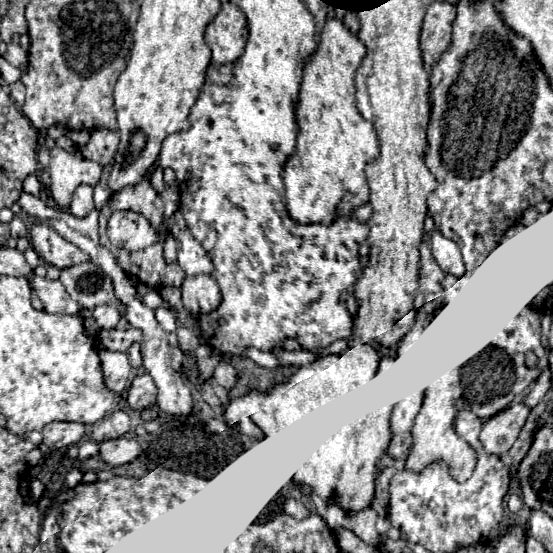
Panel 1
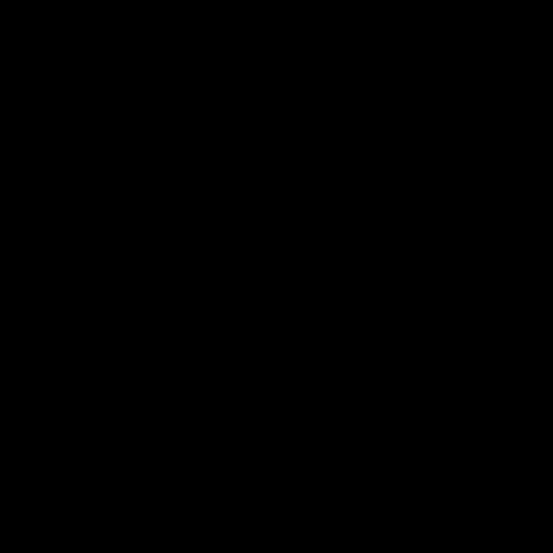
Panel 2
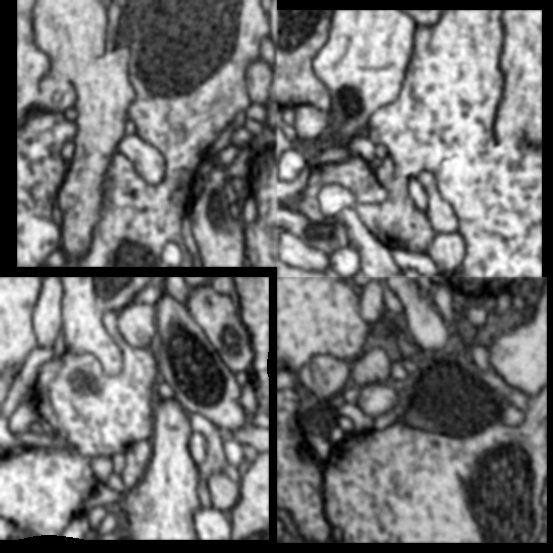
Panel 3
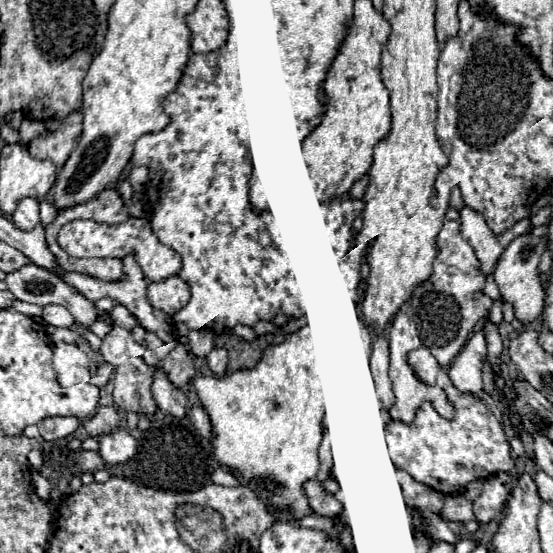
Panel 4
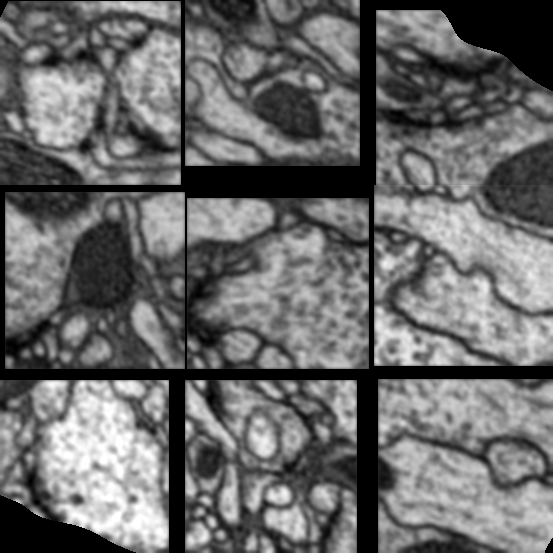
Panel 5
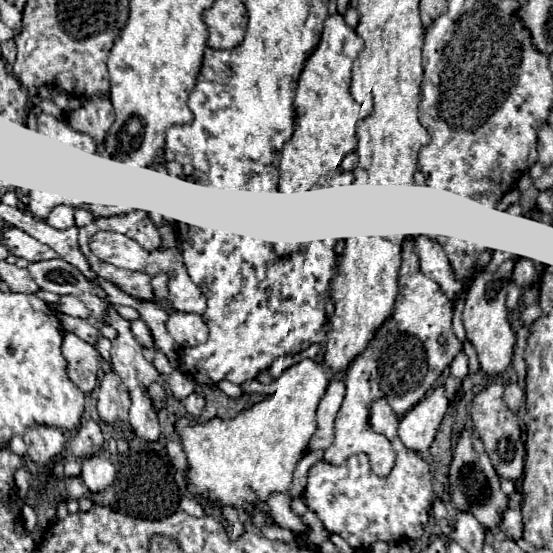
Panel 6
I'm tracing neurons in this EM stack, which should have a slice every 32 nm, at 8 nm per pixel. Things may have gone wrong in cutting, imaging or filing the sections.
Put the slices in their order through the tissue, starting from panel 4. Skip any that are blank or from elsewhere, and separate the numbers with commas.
4, 6, 1, 5, 3

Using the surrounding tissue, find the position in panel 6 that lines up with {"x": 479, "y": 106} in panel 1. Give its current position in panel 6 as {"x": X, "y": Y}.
{"x": 469, "y": 64}

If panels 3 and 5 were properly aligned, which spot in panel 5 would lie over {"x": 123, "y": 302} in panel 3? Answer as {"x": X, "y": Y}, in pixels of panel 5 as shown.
{"x": 258, "y": 84}

